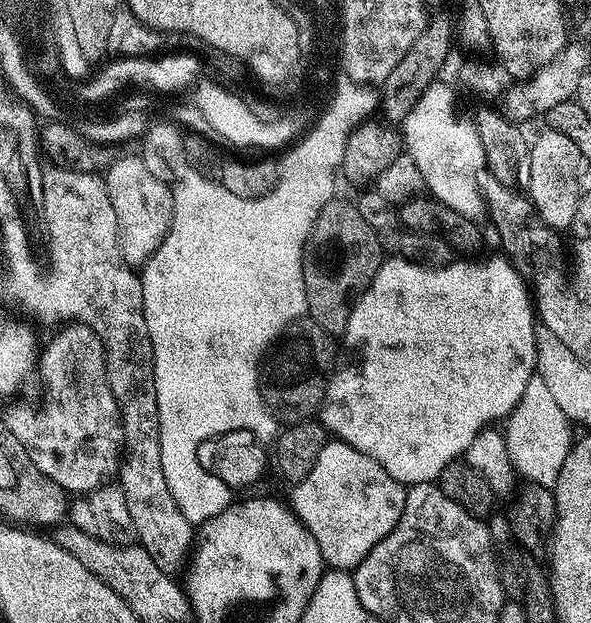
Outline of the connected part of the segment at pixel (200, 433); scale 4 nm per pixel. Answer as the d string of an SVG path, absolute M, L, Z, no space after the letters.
M342 80L338 89L338 98L335 98L334 109L330 110L323 123L320 123L319 130L306 132L288 149L287 155L281 158L279 168L279 182L270 192L260 198L241 198L229 193L222 193L221 196L211 198L181 198L176 201L175 217L171 221L171 231L167 233L162 245L146 266L142 267L141 277L143 280L143 311L145 320L149 328L149 336L153 344L153 356L155 357L155 387L157 388L157 408L159 409L159 439L161 440L161 468L165 468L165 480L169 484L169 492L173 500L177 500L177 508L181 508L181 516L193 524L202 524L209 521L213 516L225 512L225 508L232 505L233 491L231 487L225 485L217 476L213 476L207 470L206 465L201 461L201 447L208 438L215 438L218 434L233 432L234 430L248 430L253 432L260 440L278 439L281 433L281 423L274 414L271 413L266 402L263 400L263 392L259 388L259 367L263 361L264 354L267 353L272 342L282 334L283 329L291 322L304 317L308 313L307 293L305 292L305 280L303 279L303 255L307 245L307 237L311 235L313 224L325 208L325 204L330 202L335 190L335 172L340 171L345 156L343 143L349 140L349 136L354 133L358 126L362 126L376 113L374 105L374 95L367 90L355 89L346 80Z

